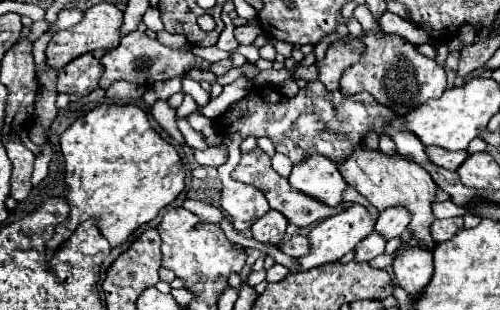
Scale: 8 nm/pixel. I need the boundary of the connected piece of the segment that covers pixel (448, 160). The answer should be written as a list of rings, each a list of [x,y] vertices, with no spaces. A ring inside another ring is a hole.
[[[425,147],[425,153],[435,165],[451,171],[457,171],[457,167],[467,159],[467,151],[447,151],[443,147]]]

